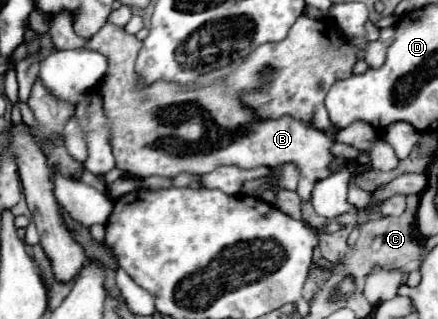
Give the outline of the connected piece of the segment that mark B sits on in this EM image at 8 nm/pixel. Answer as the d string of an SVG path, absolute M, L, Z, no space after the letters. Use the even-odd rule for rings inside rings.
M105 23L89 39L87 47L103 51L109 59L109 69L99 89L103 89L103 107L109 119L117 167L129 171L133 177L145 179L159 175L171 179L181 171L203 175L221 165L253 169L291 161L299 167L297 193L303 201L309 201L315 183L333 173L331 163L337 157L331 153L331 147L337 141L327 133L291 117L257 121L253 113L239 103L239 97L219 81L195 91L179 91L177 87L181 85L177 83L153 83L147 89L139 89L135 79L135 55L141 41L111 23Z

